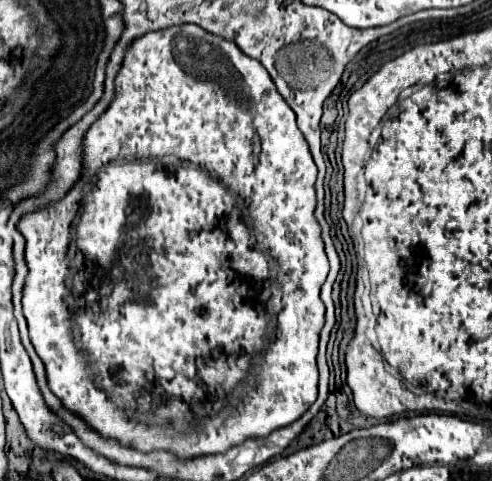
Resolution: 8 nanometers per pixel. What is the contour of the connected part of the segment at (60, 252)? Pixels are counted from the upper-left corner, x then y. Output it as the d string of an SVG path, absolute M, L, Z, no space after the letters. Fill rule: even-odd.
M177 24L163 30L147 32L135 38L125 50L123 64L115 78L115 96L109 108L85 132L83 142L81 142L81 152L83 152L83 158L81 158L83 170L81 170L79 184L75 184L61 200L51 202L47 206L37 208L35 212L21 216L17 224L17 230L25 236L25 264L27 264L27 278L23 286L23 316L29 324L31 344L35 346L35 352L45 364L47 386L61 400L63 408L77 414L91 430L95 430L105 440L119 440L123 446L145 452L145 454L153 450L169 450L169 454L173 454L181 462L193 460L197 456L207 456L207 454L223 454L229 448L239 446L249 438L269 436L275 428L283 428L299 420L309 410L309 406L317 400L319 372L317 372L315 358L317 358L319 334L321 334L321 328L325 326L325 304L319 298L319 290L327 278L329 262L325 256L321 226L313 216L315 206L317 206L317 198L315 198L317 166L311 158L305 136L295 124L293 110L289 108L289 104L285 104L285 100L277 92L269 72L261 68L257 60L243 54L235 42L229 42L217 34L211 34L199 28L197 24ZM165 156L177 156L183 164L177 166L173 172L169 172L161 160ZM69 228L75 236L77 250L83 254L83 270L73 270L67 260L67 248L71 242ZM269 256L277 258L281 264L281 274L277 280L283 286L281 290L283 290L285 308L277 314L277 332L273 332L271 318L267 310L261 308L261 302L259 302L259 312L257 312L257 300L263 292L265 282L269 280ZM69 270L71 270L73 292L69 292L63 284ZM67 296L69 296L71 306L65 304ZM269 342L271 342L271 350L265 352ZM251 370L255 370L257 390L239 396L237 388L247 378L251 378ZM213 390L223 390L225 394L231 394L233 404L237 402L241 404L237 404L237 408L229 408L229 404L225 406L225 400L221 400L219 396L211 396L209 404L205 404L205 410L199 408L201 402L207 398L207 394L211 394Z

